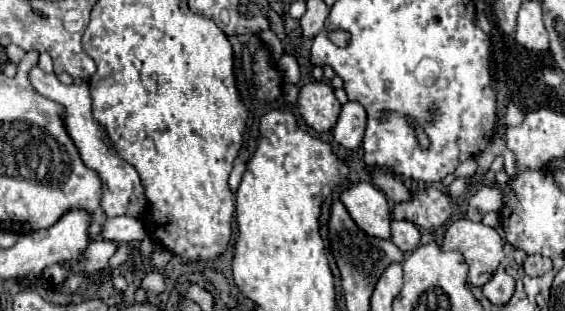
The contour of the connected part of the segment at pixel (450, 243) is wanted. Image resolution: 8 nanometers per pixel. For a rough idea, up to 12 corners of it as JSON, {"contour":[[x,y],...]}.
{"contour":[[467,218],[449,226],[443,248],[463,252],[479,288],[505,256],[499,232]]}

